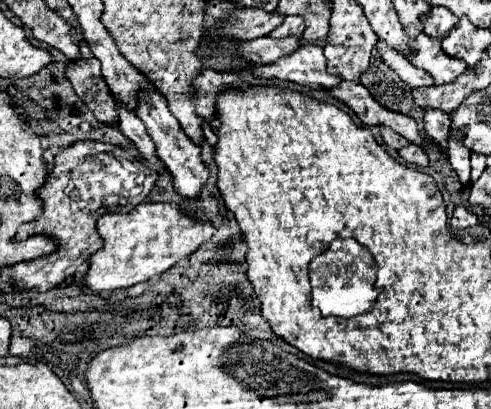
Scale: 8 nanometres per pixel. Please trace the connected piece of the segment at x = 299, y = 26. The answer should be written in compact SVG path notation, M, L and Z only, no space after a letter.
M286 16L284 22L280 26L276 26L268 36L272 36L272 38L288 38L288 36L300 38L302 32L304 32L302 16Z

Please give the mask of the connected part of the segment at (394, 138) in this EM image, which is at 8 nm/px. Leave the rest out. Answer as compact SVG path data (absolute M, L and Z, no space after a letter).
M380 128L380 136L382 136L382 140L384 140L384 144L386 144L386 146L396 148L396 150L400 150L400 148L404 148L404 146L408 146L408 144L410 144L404 136L396 134L396 132L394 132L394 130L390 130L390 128Z

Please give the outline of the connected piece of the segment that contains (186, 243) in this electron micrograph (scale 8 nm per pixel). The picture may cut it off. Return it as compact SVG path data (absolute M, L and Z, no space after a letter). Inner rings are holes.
M140 204L128 214L104 214L96 222L96 228L104 246L92 256L84 276L86 286L94 292L112 292L146 282L196 252L200 244L210 240L216 232L210 222L198 222L192 216L184 216L174 204Z

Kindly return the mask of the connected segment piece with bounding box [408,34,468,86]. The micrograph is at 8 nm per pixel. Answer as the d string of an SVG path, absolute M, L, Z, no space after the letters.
M420 34L412 42L412 48L416 48L416 52L412 52L412 56L408 60L416 68L426 70L434 78L436 86L454 82L468 68L464 64L464 60L458 60L458 58L444 54L442 48L440 48L440 40L430 38L426 34Z

